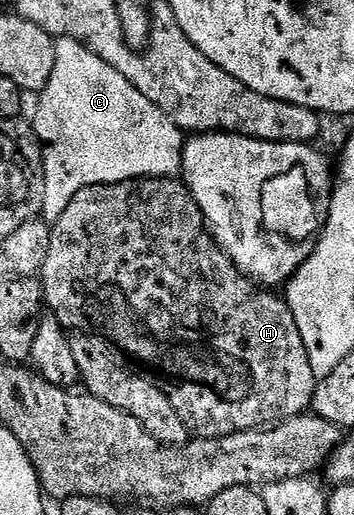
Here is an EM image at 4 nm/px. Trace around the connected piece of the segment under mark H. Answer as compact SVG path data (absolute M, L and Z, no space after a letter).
M177 178L129 179L119 183L97 183L80 189L80 193L72 197L68 209L64 209L59 219L53 220L48 257L42 266L40 278L45 306L58 324L66 328L67 332L96 335L106 340L133 370L145 379L151 379L168 397L168 401L172 401L172 409L180 413L180 421L184 421L191 436L219 439L241 431L266 429L284 419L303 414L313 404L316 376L308 361L308 349L304 349L304 337L300 337L300 329L296 325L294 314L290 312L289 303L285 298L278 296L277 299L273 290L259 289L254 280L249 279L223 253L222 246L210 234L206 218L200 213L190 190Z

